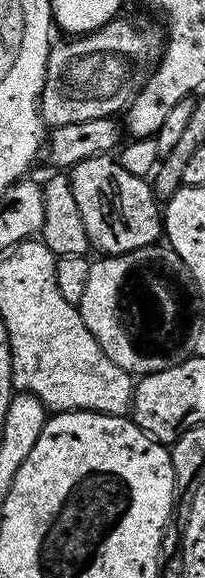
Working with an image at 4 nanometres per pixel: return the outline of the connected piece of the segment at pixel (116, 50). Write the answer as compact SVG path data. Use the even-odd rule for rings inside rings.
M122 19L110 21L92 33L63 40L67 41L56 40L52 44L43 94L39 96L39 113L47 127L122 114L159 64L164 46L160 30L142 29Z

